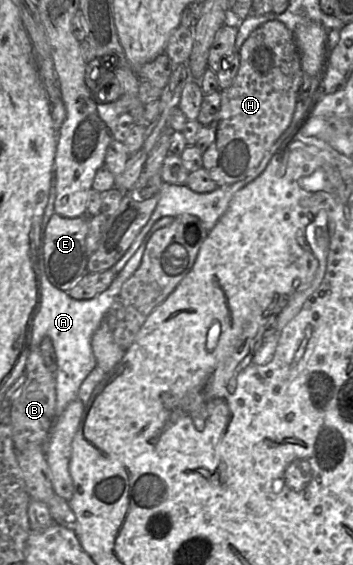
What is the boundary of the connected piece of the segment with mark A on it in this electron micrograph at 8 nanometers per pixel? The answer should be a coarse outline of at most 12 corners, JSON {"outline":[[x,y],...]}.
{"outline":[[38,276],[30,351],[56,355],[56,416],[97,366],[92,336],[126,280],[76,300]]}

